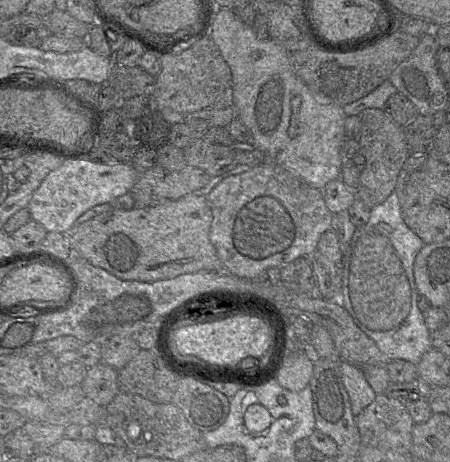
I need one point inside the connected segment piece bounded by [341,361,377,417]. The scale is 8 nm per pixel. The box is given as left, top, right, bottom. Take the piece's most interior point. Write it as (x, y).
(361, 394)

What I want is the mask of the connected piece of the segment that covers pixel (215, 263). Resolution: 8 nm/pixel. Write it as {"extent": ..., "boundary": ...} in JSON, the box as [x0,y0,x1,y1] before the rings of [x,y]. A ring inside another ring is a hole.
{"extent":[67,192,223,282],"boundary":[[[191,192],[156,206],[112,209],[74,226],[67,235],[73,252],[93,266],[121,280],[155,282],[223,267],[209,238],[211,223],[212,212],[206,196]]]}

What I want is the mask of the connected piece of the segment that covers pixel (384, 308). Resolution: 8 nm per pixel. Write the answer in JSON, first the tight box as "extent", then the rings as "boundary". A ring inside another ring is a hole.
{"extent":[339,192,432,364],"boundary":[[[396,192],[371,208],[369,221],[355,229],[348,248],[343,250],[343,280],[339,301],[355,324],[371,338],[388,360],[401,359],[418,364],[422,355],[432,348],[431,332],[418,308],[419,292],[414,280],[414,262],[426,244],[405,223]]]}

